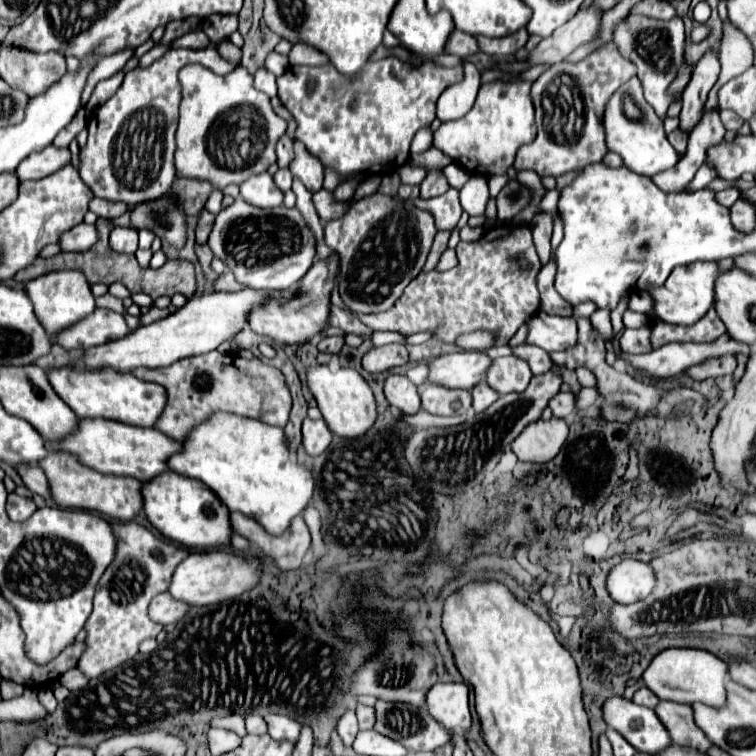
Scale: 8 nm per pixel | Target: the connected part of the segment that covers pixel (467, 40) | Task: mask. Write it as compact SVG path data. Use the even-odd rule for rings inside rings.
M453 30L453 36L449 36L449 44L445 44L445 52L467 58L467 56L479 52L479 48L477 48L477 40L473 36L465 36L465 32Z

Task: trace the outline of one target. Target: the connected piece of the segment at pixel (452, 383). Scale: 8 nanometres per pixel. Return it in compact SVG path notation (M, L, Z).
M481 352L443 354L429 362L427 384L471 390L475 384L485 380L485 372L489 366L491 358Z

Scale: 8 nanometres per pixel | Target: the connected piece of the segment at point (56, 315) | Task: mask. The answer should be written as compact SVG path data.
M61 270L37 276L25 284L25 292L29 294L33 312L37 312L37 320L45 324L45 332L49 332L49 336L55 336L63 328L69 328L95 310L95 298L91 294L89 282L85 280L85 274L77 270Z

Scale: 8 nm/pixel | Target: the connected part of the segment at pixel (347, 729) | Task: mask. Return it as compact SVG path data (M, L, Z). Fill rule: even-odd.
M347 710L347 712L339 718L339 722L337 722L337 732L339 732L339 736L341 736L341 740L343 740L345 746L351 746L351 744L353 744L355 736L357 736L357 732L359 732L359 728L357 728L357 718L355 718L355 710Z

